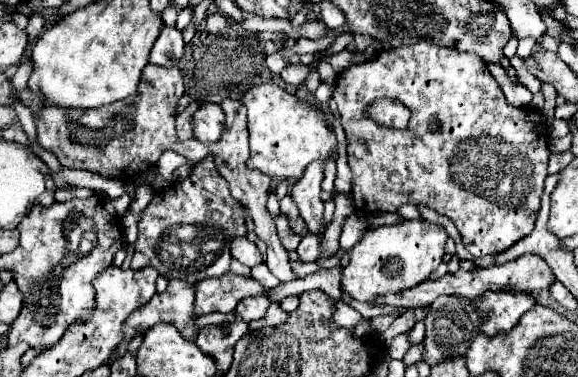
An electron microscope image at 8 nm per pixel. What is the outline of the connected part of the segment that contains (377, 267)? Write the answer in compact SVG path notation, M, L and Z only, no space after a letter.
M423 219L371 229L349 251L349 265L343 269L341 289L349 293L353 299L373 303L373 299L379 295L415 287L417 283L429 279L431 271L437 269L445 253L445 243L447 243L445 229L441 225Z

